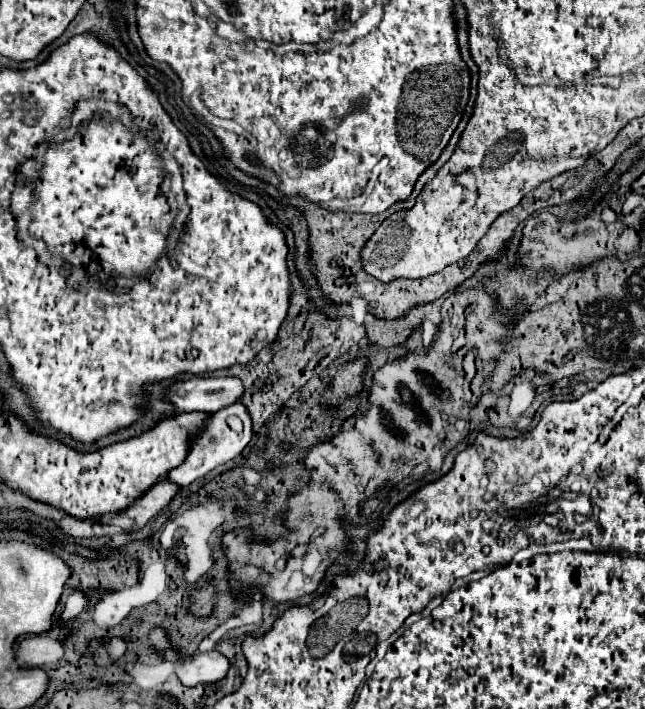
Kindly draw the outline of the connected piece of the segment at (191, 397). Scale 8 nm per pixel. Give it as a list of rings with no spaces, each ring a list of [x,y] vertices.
[[[191,378],[177,382],[165,398],[173,402],[179,412],[217,412],[225,406],[239,402],[245,394],[243,382],[239,378]]]

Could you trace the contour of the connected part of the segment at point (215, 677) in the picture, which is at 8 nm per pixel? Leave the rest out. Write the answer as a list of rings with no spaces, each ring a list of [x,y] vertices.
[[[211,650],[187,662],[181,662],[181,666],[177,668],[177,676],[185,686],[213,684],[213,682],[223,680],[229,668],[231,668],[231,662],[221,652]]]

